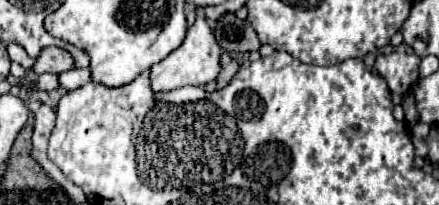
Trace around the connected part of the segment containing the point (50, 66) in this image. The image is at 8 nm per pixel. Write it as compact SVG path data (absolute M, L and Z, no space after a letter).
M48 47L40 53L40 57L34 63L34 73L64 73L64 71L72 71L74 69L74 57L66 51L66 49L58 49L58 47Z

